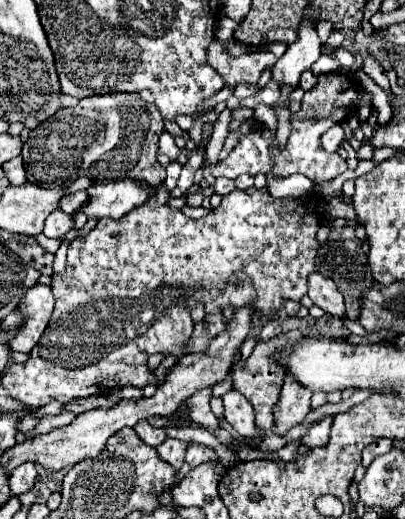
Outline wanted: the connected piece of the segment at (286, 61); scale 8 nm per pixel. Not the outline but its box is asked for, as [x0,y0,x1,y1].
[272,19,322,85]

